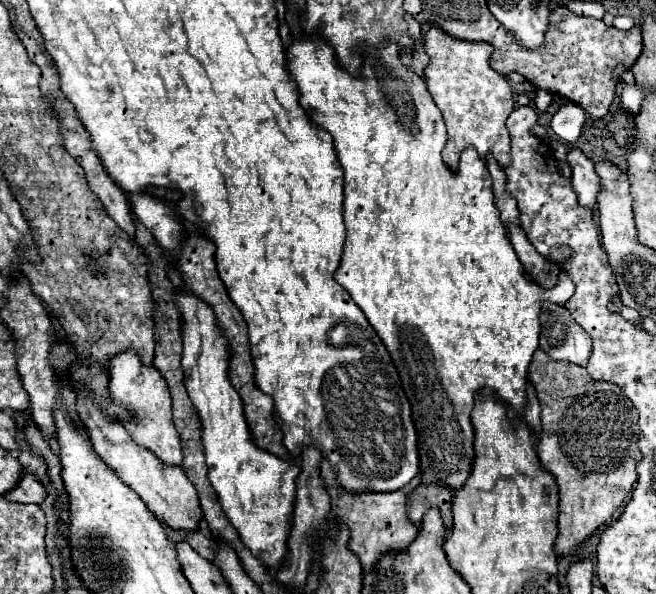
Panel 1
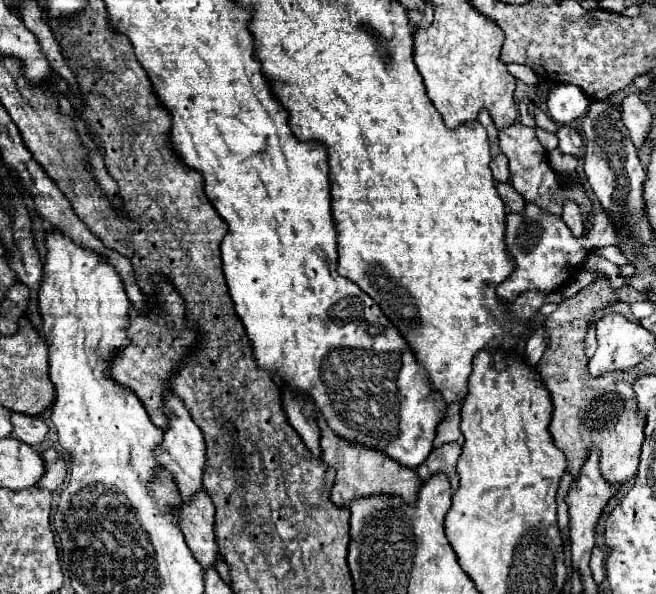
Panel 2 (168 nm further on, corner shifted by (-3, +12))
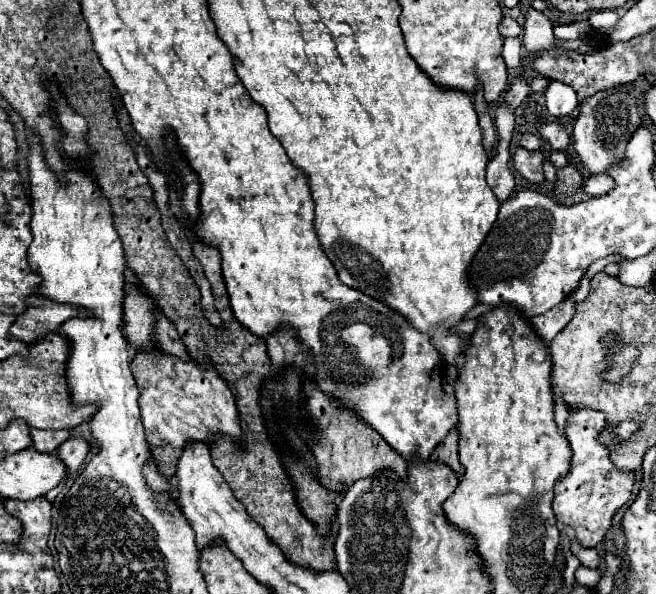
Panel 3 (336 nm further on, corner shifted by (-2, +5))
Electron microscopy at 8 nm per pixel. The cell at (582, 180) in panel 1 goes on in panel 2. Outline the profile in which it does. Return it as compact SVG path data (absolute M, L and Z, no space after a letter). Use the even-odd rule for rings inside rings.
M561 126L561 128L557 130L557 138L559 138L559 148L561 148L561 152L571 154L571 156L575 156L575 158L581 156L581 152L583 152L583 140L581 140L581 136L579 136L579 132L577 132L575 128L571 128L571 126Z

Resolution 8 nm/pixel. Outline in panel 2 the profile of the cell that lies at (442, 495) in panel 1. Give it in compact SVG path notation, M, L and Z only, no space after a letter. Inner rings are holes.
M457 442L443 444L443 446L431 450L429 458L427 458L423 464L419 464L419 466L415 468L415 472L417 472L417 476L421 478L421 482L429 480L429 478L435 476L435 474L445 474L445 476L449 478L449 482L451 482L451 490L457 492L457 488L459 488L459 478L457 478L455 466L457 466L459 454L461 454L461 446L459 446Z

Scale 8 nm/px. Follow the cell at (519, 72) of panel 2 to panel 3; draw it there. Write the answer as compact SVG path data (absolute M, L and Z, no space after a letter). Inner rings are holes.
M508 37L504 41L504 61L510 69L518 69L522 65L520 49L522 49L522 39L520 37Z

